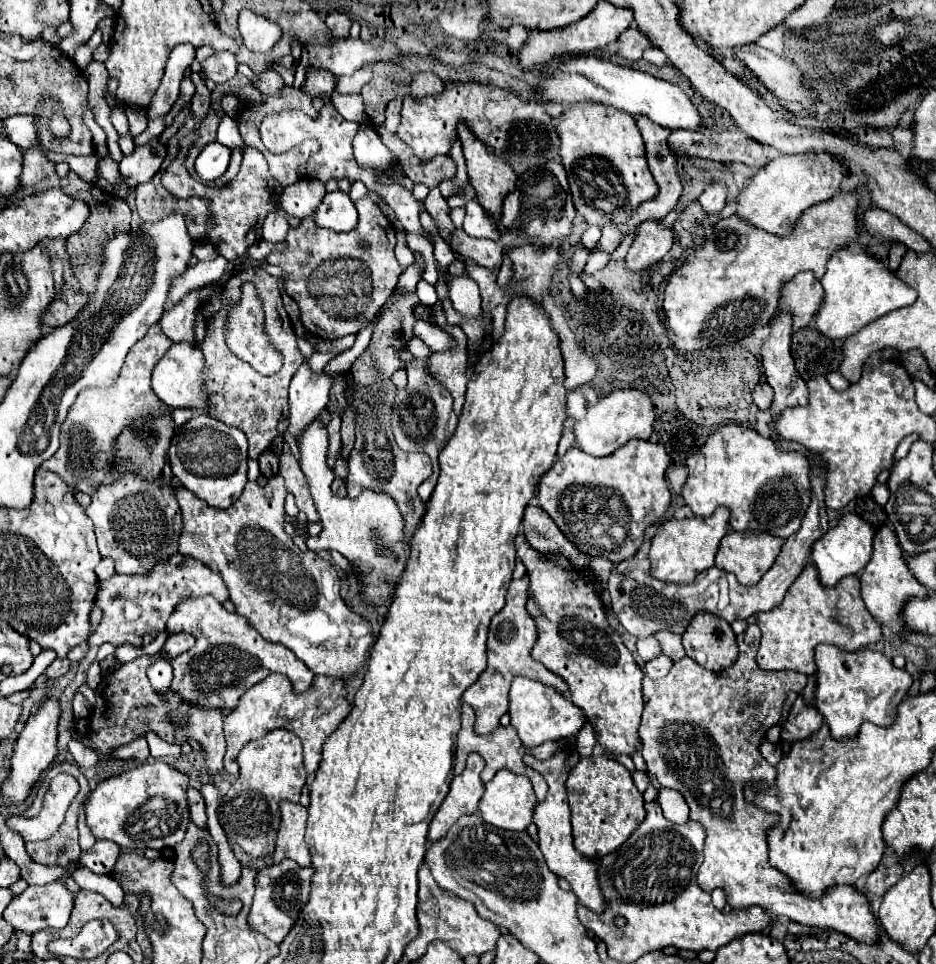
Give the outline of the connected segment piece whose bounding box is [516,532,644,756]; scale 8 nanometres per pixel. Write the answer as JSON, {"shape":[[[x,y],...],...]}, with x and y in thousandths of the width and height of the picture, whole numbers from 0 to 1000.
{"shape":[[[560,554],[551,556],[551,575],[566,595],[566,614],[577,635],[568,639],[575,647],[575,666],[568,683],[594,697],[609,712],[611,728],[624,737],[635,755],[637,768],[645,780],[675,784],[684,776],[684,743],[686,726],[686,695],[677,680],[665,668],[665,662],[652,651],[637,608],[622,602],[603,579],[585,579],[573,573]]]}

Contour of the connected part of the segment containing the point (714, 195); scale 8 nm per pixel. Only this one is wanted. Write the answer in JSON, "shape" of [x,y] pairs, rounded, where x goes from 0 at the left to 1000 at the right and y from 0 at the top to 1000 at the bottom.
{"shape":[[[769,189],[756,191],[752,201],[746,205],[746,210],[750,212],[750,218],[756,224],[767,224],[774,216],[774,207],[776,207],[776,193]]]}

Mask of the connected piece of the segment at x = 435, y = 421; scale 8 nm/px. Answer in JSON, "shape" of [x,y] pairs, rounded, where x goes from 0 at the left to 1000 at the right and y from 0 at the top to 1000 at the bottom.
{"shape":[[[442,371],[434,376],[434,386],[436,386],[436,400],[425,405],[421,423],[419,423],[419,446],[423,461],[434,467],[434,469],[453,469],[462,477],[462,494],[447,506],[447,515],[455,521],[466,504],[468,498],[468,471],[474,465],[474,461],[481,456],[481,452],[487,446],[489,432],[483,425],[483,411],[481,407],[468,398],[457,386],[455,386],[457,371]]]}

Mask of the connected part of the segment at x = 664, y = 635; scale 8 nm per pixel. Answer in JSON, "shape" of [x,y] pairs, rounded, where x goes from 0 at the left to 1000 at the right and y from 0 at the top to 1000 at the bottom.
{"shape":[[[703,656],[701,658],[701,664],[705,666],[707,670],[707,678],[716,680],[720,687],[731,683],[731,672],[729,672],[729,666],[726,666],[726,660],[720,660],[718,656]]]}

